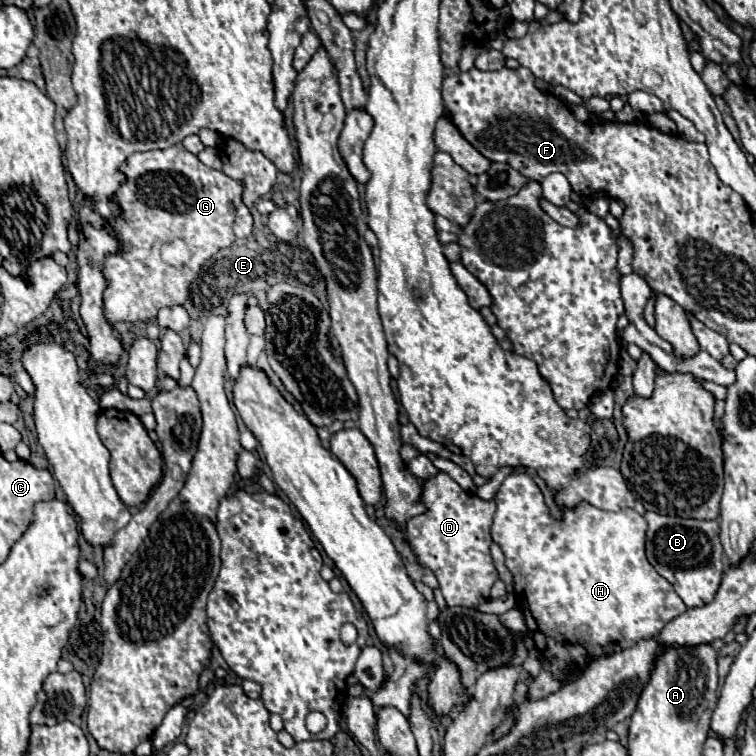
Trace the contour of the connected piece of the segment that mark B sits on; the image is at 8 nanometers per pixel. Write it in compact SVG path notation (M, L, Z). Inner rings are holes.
M646 512L648 532L646 532L646 556L648 562L664 576L684 600L686 606L704 606L712 602L720 578L722 578L722 544L720 544L720 524L716 520L694 520L694 518L672 518L656 512Z

